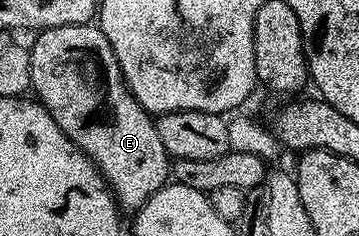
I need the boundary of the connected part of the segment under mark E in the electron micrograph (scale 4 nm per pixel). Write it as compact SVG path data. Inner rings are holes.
M98 25L48 26L36 34L39 35L36 36L35 43L29 46L31 90L34 97L49 111L53 121L67 135L67 139L94 162L110 186L111 193L115 195L116 203L124 211L138 211L153 194L168 185L171 172L172 159L165 144L161 144L161 136L157 136L155 118L143 109L143 105L128 90L117 64L117 56ZM87 90L91 93L91 99L83 98Z

